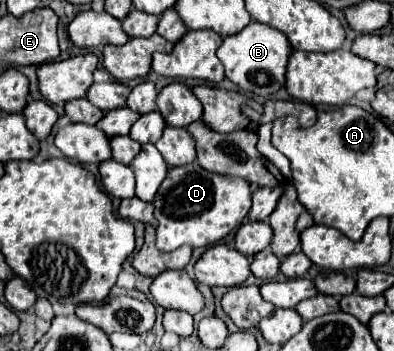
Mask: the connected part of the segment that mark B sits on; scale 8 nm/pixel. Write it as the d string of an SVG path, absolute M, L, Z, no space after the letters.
M257 21L249 23L249 27L241 31L241 35L231 35L229 39L223 39L223 45L217 51L217 57L225 67L225 77L231 79L241 91L255 93L261 97L277 93L281 87L285 87L289 55L291 55L289 39L285 39L281 31Z

